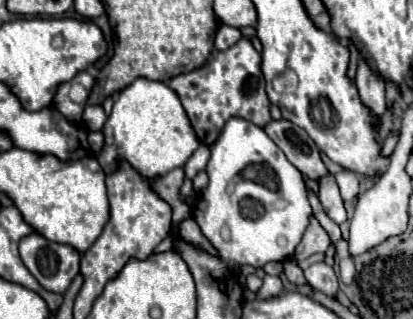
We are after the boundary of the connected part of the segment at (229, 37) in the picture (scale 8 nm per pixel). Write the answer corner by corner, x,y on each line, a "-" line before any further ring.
220,25
218,31
216,31
216,39
214,39
214,47
216,49
228,49
232,47
238,39
240,39
240,31
236,27
230,27
230,25

